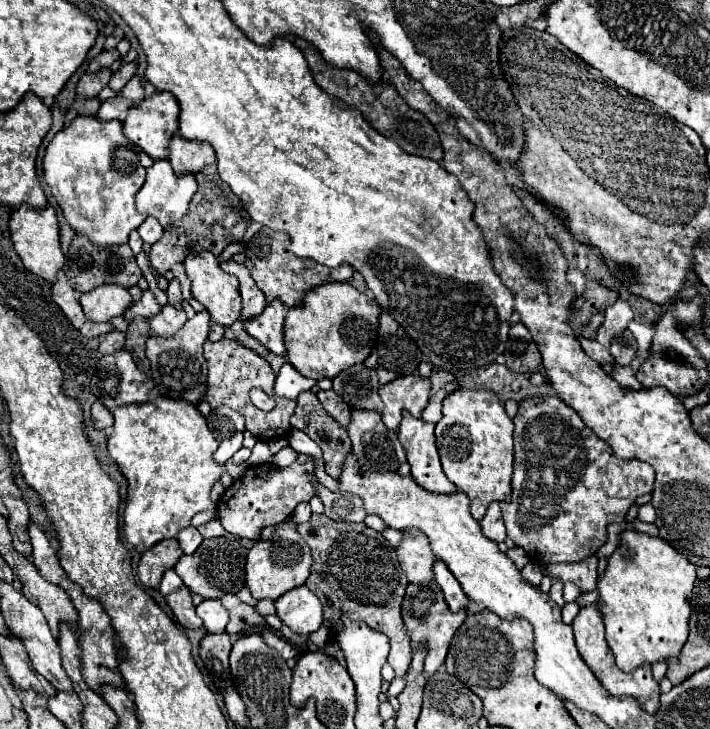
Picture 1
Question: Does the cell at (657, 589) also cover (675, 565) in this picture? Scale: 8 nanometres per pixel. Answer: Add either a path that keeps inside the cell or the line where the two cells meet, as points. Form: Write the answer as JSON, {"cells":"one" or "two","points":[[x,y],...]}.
{"cells":"one","points":[[661,576]]}

